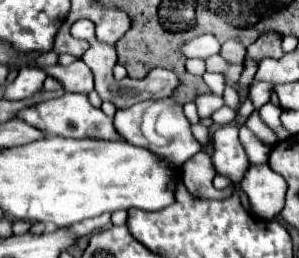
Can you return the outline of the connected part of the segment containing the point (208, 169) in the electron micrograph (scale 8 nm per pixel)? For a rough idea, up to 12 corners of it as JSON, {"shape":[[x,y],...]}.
{"shape":[[202,151],[184,163],[182,182],[196,199],[224,199],[233,194],[212,187],[216,171]]}

